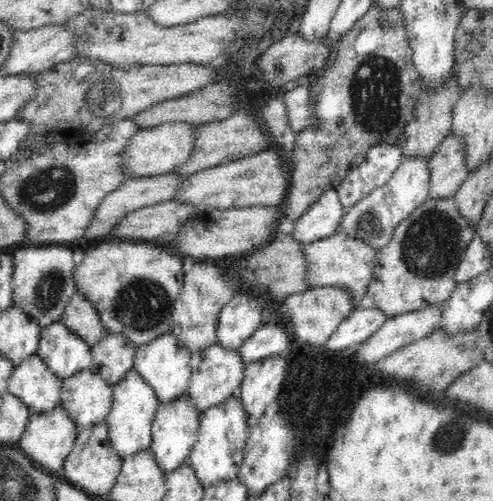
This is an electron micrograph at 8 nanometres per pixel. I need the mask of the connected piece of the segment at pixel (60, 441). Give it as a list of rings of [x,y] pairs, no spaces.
[[[60,404],[54,410],[48,410],[48,412],[31,412],[30,410],[28,424],[17,447],[40,469],[47,473],[60,475],[66,457],[74,448],[77,429],[75,422],[67,415]]]

